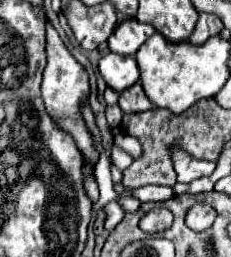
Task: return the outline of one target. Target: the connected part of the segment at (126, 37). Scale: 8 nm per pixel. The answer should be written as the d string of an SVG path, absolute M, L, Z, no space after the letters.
M135 18L123 20L115 26L113 34L109 36L109 50L117 52L117 54L125 54L125 56L133 56L141 44L153 34L153 26L149 24L141 24Z

